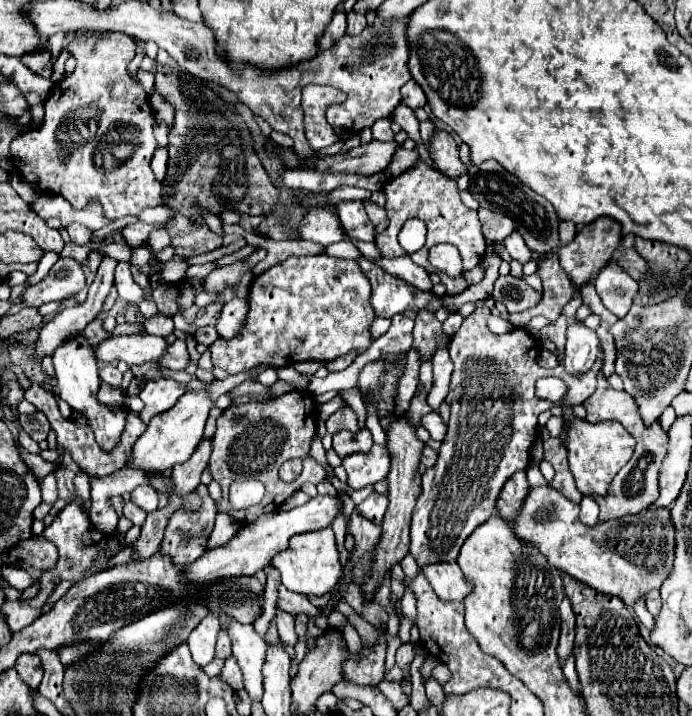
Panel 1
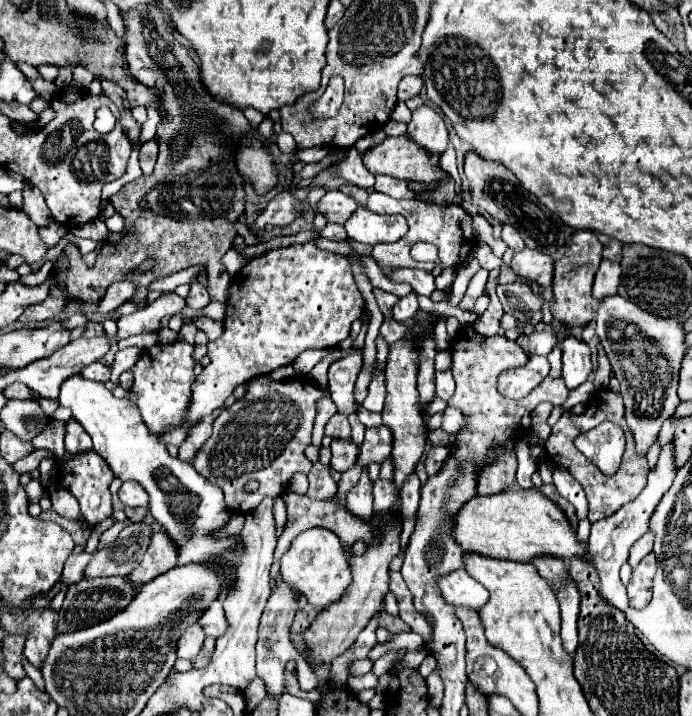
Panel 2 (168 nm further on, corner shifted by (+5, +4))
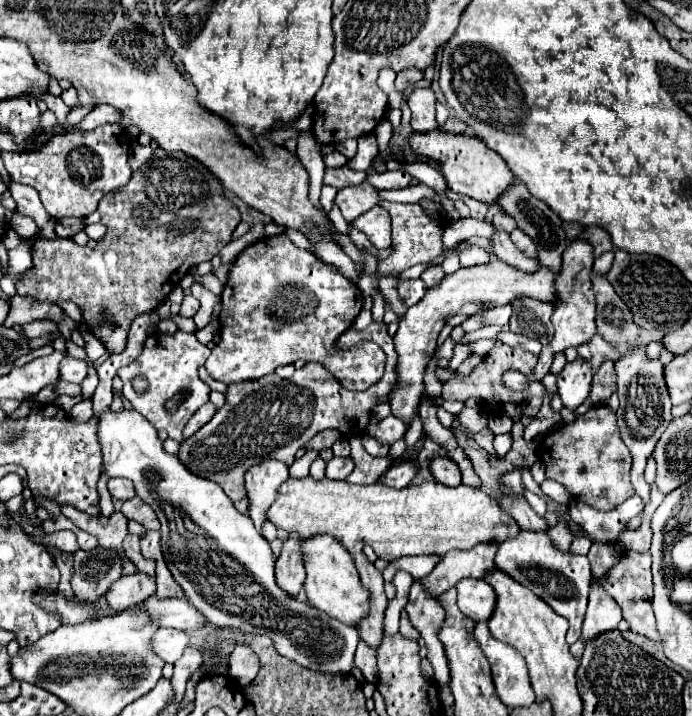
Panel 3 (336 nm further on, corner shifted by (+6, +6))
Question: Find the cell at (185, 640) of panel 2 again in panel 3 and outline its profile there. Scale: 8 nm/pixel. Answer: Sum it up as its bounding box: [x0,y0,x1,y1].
[152,628,188,664]

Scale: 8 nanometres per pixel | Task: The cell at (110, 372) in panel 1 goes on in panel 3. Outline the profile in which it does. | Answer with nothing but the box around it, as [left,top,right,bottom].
[60,356,88,384]

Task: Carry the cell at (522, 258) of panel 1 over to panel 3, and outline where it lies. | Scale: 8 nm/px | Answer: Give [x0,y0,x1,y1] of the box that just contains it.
[512,228,536,256]

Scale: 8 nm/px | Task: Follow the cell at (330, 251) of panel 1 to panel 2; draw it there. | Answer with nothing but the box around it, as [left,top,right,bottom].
[385,270,435,296]

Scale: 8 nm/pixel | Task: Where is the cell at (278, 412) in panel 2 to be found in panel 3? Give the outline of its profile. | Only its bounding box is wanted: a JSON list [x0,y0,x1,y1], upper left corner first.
[178,322,396,502]

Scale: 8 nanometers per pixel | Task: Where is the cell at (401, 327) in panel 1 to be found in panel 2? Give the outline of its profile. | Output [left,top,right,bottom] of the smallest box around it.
[393,292,419,322]

